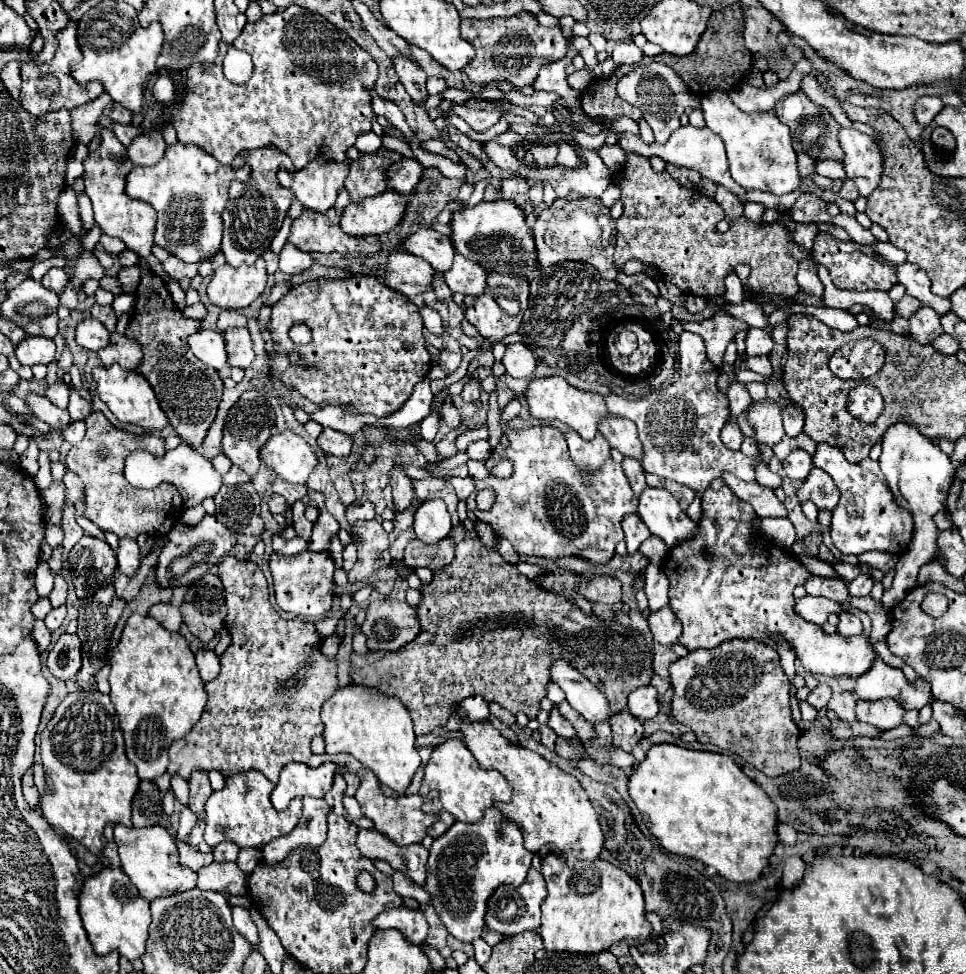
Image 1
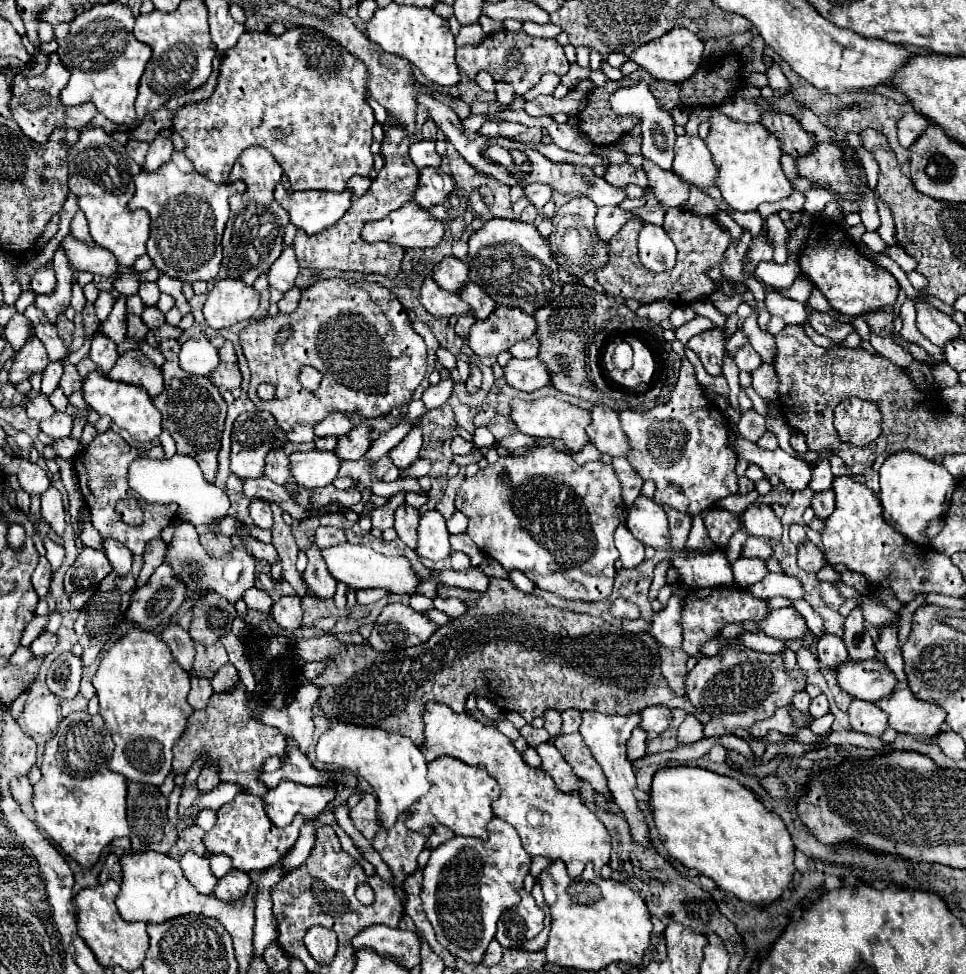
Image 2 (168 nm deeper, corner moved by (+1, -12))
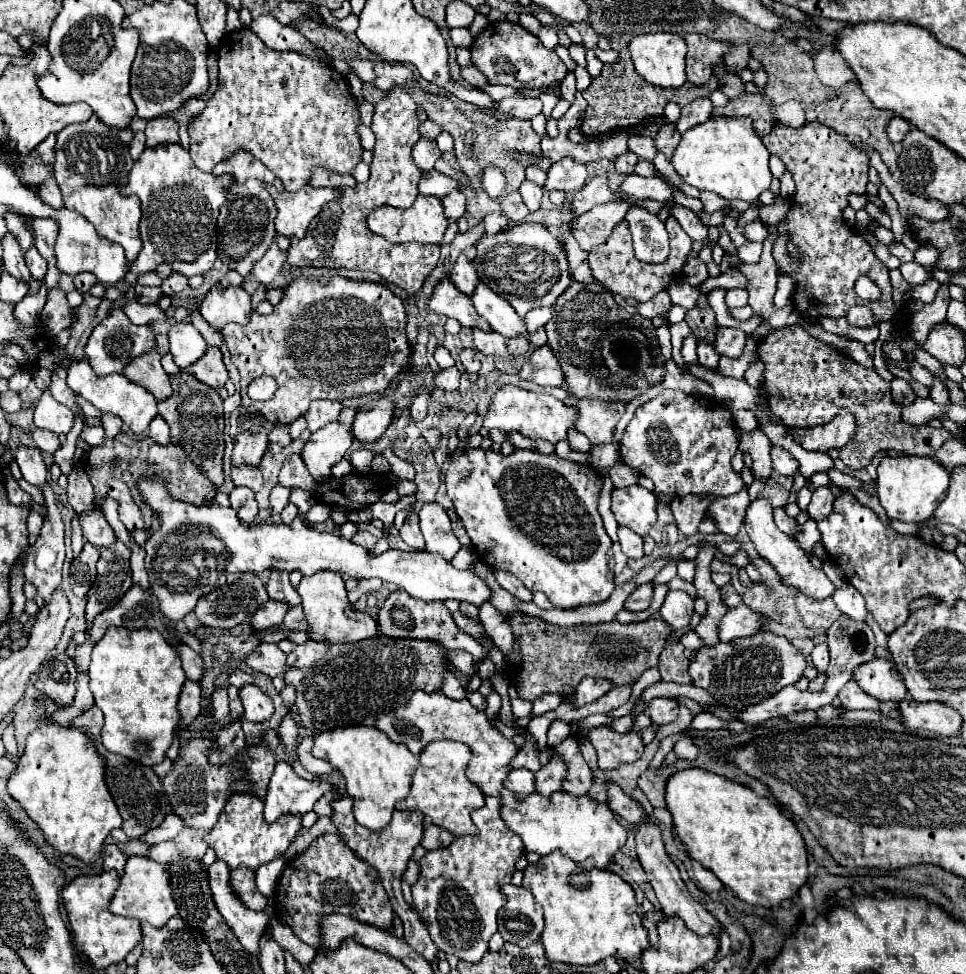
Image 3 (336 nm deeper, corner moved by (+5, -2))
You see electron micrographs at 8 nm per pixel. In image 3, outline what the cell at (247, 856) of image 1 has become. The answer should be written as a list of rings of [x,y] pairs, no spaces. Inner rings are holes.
[[[278,762],[268,782],[264,818],[274,822],[282,814],[306,814],[328,790],[332,790],[328,782],[308,782],[300,778],[288,762]]]

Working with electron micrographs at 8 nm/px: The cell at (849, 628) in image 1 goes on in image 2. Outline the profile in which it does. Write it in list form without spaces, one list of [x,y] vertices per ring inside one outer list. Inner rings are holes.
[[[838,636],[820,638],[818,646],[816,646],[816,656],[818,656],[820,666],[826,668],[826,670],[840,668],[848,660],[846,646],[844,646],[842,638],[838,638]]]

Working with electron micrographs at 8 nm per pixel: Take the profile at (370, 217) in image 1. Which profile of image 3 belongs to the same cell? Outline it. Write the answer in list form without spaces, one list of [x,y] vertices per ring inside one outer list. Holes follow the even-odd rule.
[[[422,194],[416,198],[416,202],[410,208],[404,208],[404,210],[396,210],[392,206],[380,206],[380,208],[372,210],[372,214],[366,218],[366,222],[374,234],[380,234],[382,238],[386,238],[388,242],[394,242],[394,244],[402,244],[402,242],[440,244],[444,230],[448,226],[440,198],[422,196]]]

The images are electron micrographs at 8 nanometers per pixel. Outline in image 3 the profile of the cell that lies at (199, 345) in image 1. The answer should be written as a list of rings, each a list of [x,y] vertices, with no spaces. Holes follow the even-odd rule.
[[[174,322],[170,332],[170,354],[178,368],[190,368],[196,360],[200,360],[206,352],[206,342],[202,334],[194,328],[192,322]]]

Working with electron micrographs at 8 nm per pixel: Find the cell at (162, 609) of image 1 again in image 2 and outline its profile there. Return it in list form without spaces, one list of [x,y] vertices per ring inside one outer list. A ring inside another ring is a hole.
[[[172,624],[162,632],[162,640],[170,646],[176,662],[190,674],[194,666],[194,640],[190,634],[184,628]]]

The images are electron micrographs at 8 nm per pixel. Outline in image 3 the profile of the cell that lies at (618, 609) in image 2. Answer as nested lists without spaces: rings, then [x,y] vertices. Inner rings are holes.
[[[652,582],[638,586],[638,588],[626,598],[624,608],[630,610],[630,612],[640,612],[640,610],[646,610],[646,608],[648,608],[650,600],[652,600]]]

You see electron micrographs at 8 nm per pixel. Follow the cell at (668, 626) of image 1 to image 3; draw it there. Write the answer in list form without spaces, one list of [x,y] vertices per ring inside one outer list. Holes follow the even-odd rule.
[[[670,590],[666,594],[666,600],[660,608],[660,616],[674,632],[686,628],[692,614],[694,614],[694,598],[692,596],[688,596],[684,590]]]

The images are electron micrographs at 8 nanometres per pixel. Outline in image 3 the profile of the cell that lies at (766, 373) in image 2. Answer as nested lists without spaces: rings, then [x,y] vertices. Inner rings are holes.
[[[754,360],[754,362],[748,366],[748,370],[746,370],[746,374],[744,374],[744,380],[746,380],[752,388],[760,388],[760,386],[764,384],[764,364],[762,364],[760,360]]]

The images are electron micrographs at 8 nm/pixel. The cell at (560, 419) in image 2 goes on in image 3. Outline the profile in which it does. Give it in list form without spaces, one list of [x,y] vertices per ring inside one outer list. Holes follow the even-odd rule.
[[[502,386],[492,402],[490,402],[490,410],[484,416],[484,428],[492,430],[518,430],[520,434],[528,436],[528,438],[540,438],[540,440],[548,440],[552,444],[566,440],[566,432],[568,428],[574,426],[578,418],[578,410],[574,406],[566,406],[562,400],[550,396],[550,394],[538,394],[538,392],[528,392],[528,390],[520,390],[516,386]]]

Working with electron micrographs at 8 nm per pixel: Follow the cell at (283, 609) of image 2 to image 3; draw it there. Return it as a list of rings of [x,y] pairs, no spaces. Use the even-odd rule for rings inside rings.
[[[268,600],[266,604],[262,604],[262,606],[254,612],[250,624],[252,624],[256,630],[268,630],[268,628],[274,628],[274,626],[280,626],[288,610],[290,610],[288,604],[276,602],[276,600]]]

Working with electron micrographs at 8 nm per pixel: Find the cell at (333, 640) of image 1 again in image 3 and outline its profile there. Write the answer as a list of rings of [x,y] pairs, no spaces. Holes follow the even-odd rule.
[[[244,684],[240,688],[240,700],[244,704],[244,718],[252,720],[252,722],[264,722],[272,716],[274,706],[272,700],[268,696],[264,696],[264,692],[254,686],[254,684]]]

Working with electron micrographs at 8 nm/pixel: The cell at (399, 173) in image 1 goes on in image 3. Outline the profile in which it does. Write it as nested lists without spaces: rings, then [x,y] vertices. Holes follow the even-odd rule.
[[[438,170],[424,172],[422,178],[420,178],[420,184],[418,184],[420,194],[424,194],[424,196],[436,196],[436,198],[444,198],[446,194],[450,194],[456,188],[460,188],[460,184],[454,178],[442,174]]]

